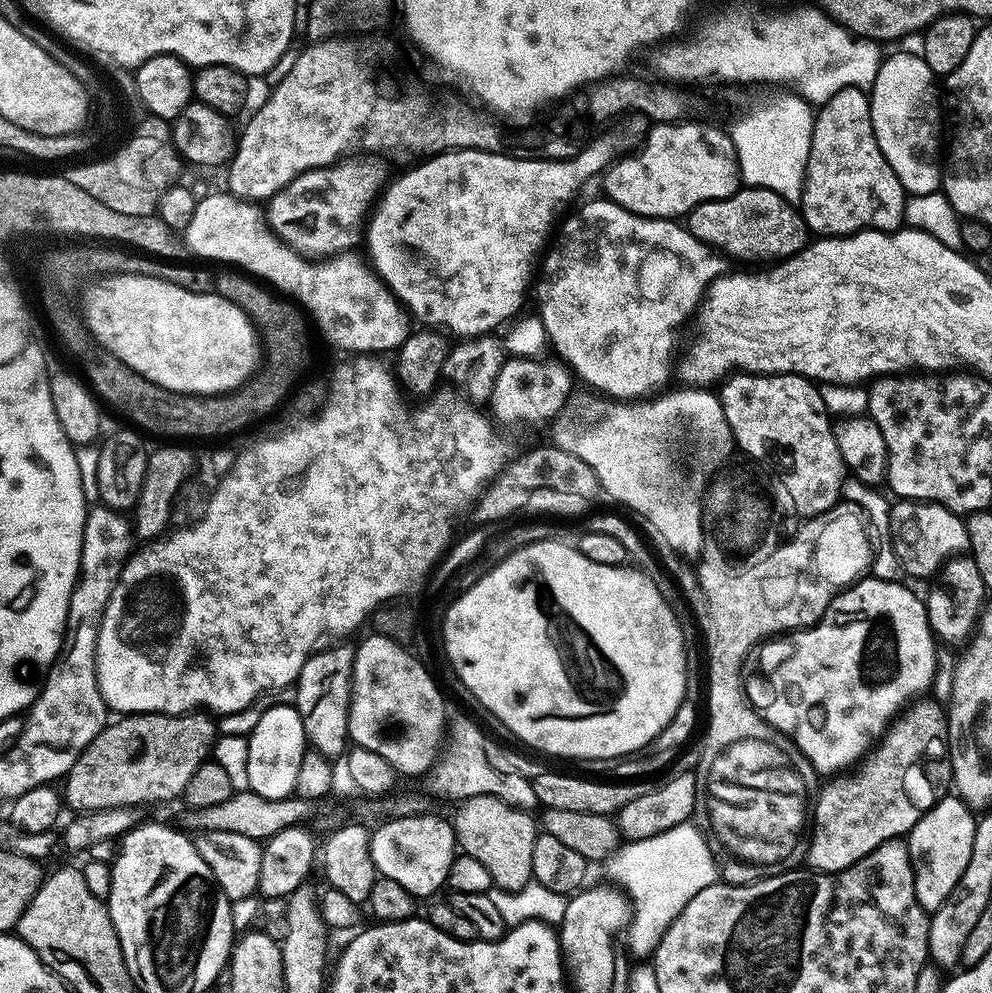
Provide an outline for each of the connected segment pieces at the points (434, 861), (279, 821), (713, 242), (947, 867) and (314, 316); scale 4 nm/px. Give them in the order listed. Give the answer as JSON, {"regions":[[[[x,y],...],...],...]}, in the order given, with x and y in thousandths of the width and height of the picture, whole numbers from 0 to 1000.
{"regions":[[[[441,821],[419,823],[402,823],[400,826],[386,827],[374,839],[373,860],[379,873],[380,879],[389,884],[397,884],[405,896],[409,896],[417,904],[423,902],[435,902],[445,893],[451,891],[454,872],[462,861],[462,851],[460,848],[460,835],[455,829],[448,826],[442,826]]],[[[250,795],[246,798],[235,799],[235,803],[224,810],[202,816],[198,824],[202,830],[200,832],[205,837],[245,840],[259,848],[266,848],[286,835],[311,829],[310,826],[324,820],[327,812],[326,807],[308,805],[297,800],[282,806],[266,805]]],[[[748,187],[736,199],[727,201],[717,201],[708,203],[700,207],[700,211],[692,219],[692,229],[700,240],[704,240],[708,245],[715,246],[723,254],[731,256],[733,259],[744,258],[748,262],[778,262],[780,260],[793,260],[801,258],[806,254],[817,242],[817,231],[810,224],[810,219],[799,206],[792,203],[780,191],[775,189],[756,189]]],[[[957,800],[947,806],[915,839],[913,849],[921,876],[921,898],[925,900],[925,908],[932,918],[944,918],[946,912],[958,904],[958,896],[966,892],[966,884],[970,884],[978,869],[978,856],[982,856],[984,827],[981,815],[967,801]]],[[[214,193],[211,197],[204,198],[203,201],[201,198],[197,202],[191,224],[194,230],[198,230],[198,234],[206,230],[206,250],[202,250],[202,254],[210,254],[210,264],[216,264],[220,258],[226,258],[222,266],[236,268],[238,263],[242,262],[241,266],[237,268],[239,271],[261,280],[267,287],[277,291],[279,295],[297,302],[313,319],[318,333],[320,335],[323,333],[337,349],[351,354],[347,356],[383,356],[379,354],[395,356],[406,348],[413,335],[412,315],[366,261],[363,263],[361,259],[355,258],[359,256],[340,256],[330,264],[314,264],[303,255],[283,245],[275,237],[273,231],[268,227],[263,210],[261,213],[258,210],[261,208],[257,204],[243,203],[237,197],[223,193]]]]}

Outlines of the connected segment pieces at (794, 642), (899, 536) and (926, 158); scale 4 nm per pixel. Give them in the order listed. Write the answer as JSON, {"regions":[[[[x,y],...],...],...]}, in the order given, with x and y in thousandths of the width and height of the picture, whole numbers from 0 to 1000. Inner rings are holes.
{"regions":[[[[868,582],[859,589],[846,596],[837,606],[831,621],[818,632],[807,632],[797,638],[787,638],[781,642],[775,642],[761,654],[760,664],[752,677],[750,685],[750,695],[754,703],[754,708],[765,717],[766,722],[782,733],[795,745],[804,751],[804,755],[815,766],[824,778],[841,777],[837,779],[847,779],[850,773],[855,773],[858,769],[866,770],[880,756],[881,750],[895,737],[897,730],[922,706],[930,702],[935,692],[940,689],[940,684],[944,681],[944,653],[946,646],[940,638],[940,631],[935,629],[935,614],[930,603],[927,604],[915,592],[910,592],[907,588],[902,588],[899,584],[875,584]]],[[[904,503],[895,518],[895,535],[899,538],[897,555],[919,580],[943,581],[957,564],[977,555],[975,527],[943,506]]],[[[903,52],[900,56],[892,55],[888,59],[887,69],[877,90],[877,100],[881,139],[885,139],[885,151],[893,155],[893,163],[897,163],[897,171],[905,175],[905,183],[909,183],[912,194],[915,197],[928,197],[947,193],[950,189],[950,145],[948,149],[950,97],[946,92],[946,78],[938,70],[938,66],[933,66],[930,56],[919,52]]]]}

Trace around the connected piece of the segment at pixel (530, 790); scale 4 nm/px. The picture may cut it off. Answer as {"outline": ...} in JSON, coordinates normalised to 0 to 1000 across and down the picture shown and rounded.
{"outline":[[[464,721],[450,733],[450,750],[430,782],[434,801],[440,804],[449,802],[452,806],[467,808],[479,802],[497,802],[527,818],[539,819],[542,811],[536,785],[521,779],[510,779],[500,773],[489,758],[489,748],[493,742],[489,734],[479,724],[471,725]]]}

